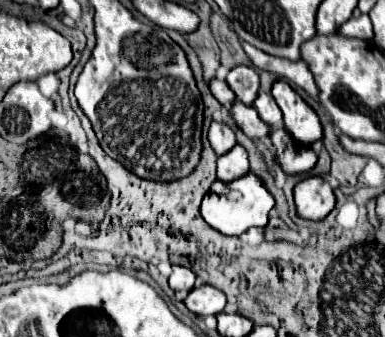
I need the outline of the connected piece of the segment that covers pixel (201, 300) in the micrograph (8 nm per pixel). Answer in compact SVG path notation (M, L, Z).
M199 286L193 288L183 302L197 316L217 316L225 308L225 294L213 286Z

